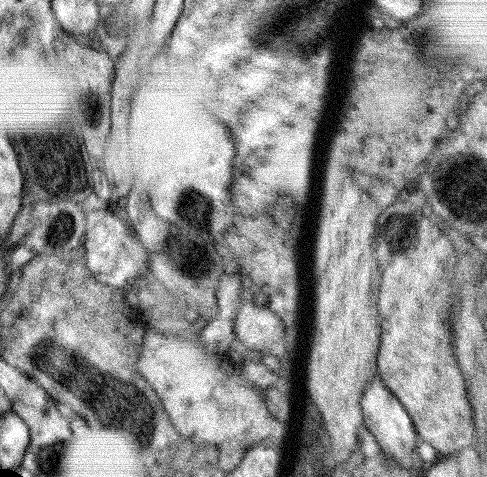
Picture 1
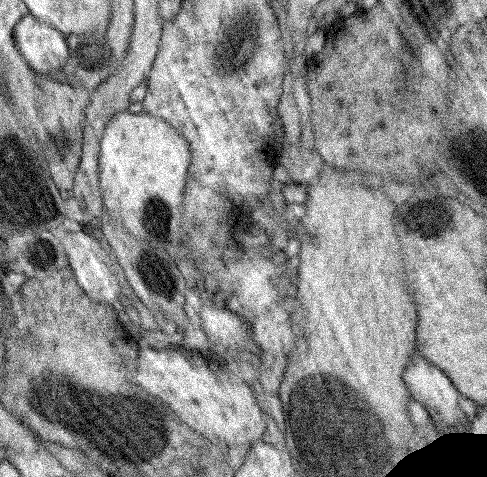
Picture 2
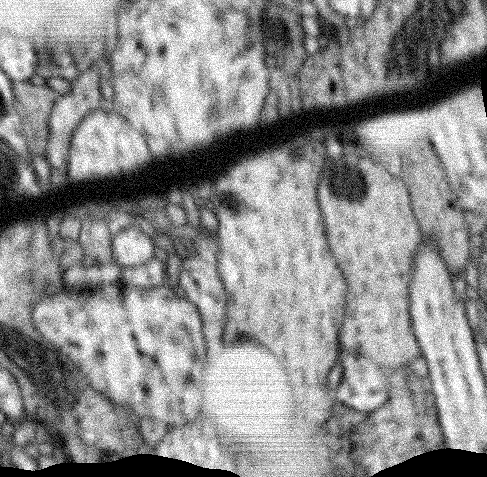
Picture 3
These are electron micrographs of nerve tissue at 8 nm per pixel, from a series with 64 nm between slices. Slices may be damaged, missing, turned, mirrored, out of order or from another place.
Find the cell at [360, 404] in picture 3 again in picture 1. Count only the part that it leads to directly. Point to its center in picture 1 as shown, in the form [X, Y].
[388, 420]

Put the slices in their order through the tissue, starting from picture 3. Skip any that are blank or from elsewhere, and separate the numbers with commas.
3, 2, 1

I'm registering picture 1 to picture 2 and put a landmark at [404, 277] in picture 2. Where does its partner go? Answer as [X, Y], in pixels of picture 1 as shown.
[370, 296]

